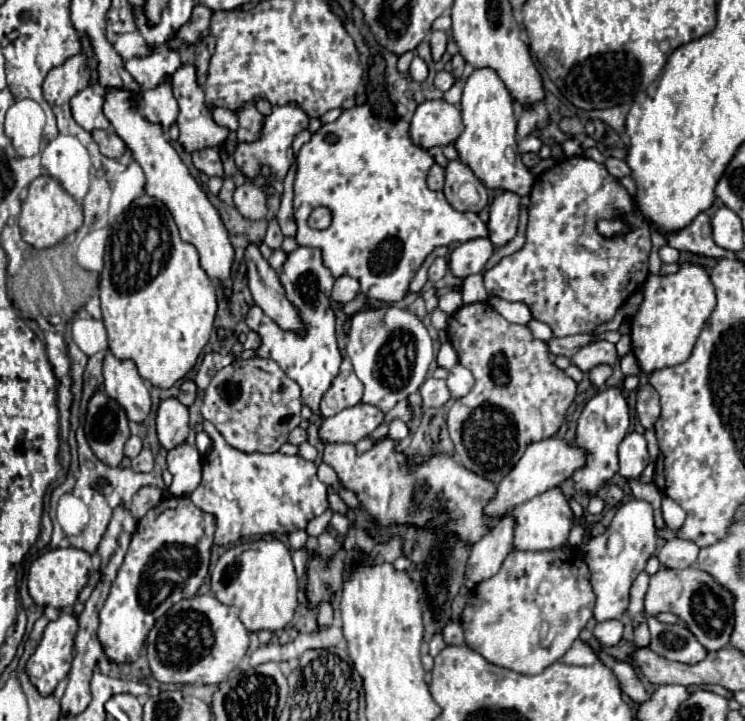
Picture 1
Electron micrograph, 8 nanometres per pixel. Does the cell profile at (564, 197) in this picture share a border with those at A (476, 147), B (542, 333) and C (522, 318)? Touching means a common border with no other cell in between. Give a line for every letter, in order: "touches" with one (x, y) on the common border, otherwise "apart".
A: touches (532, 185)
B: touches (546, 324)
C: touches (515, 301)

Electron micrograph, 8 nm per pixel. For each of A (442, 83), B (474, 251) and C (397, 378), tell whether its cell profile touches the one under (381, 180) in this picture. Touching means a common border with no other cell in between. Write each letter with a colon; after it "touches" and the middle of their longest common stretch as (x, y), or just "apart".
A: apart
B: touches (471, 240)
C: touches (390, 303)

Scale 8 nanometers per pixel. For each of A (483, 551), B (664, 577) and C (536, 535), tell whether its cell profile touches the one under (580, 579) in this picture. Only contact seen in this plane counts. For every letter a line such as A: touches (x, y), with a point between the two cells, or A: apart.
A: touches (497, 572)
B: apart
C: touches (538, 550)

